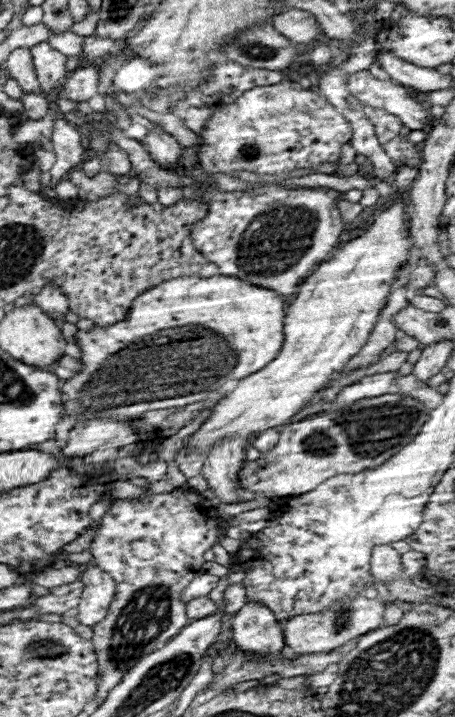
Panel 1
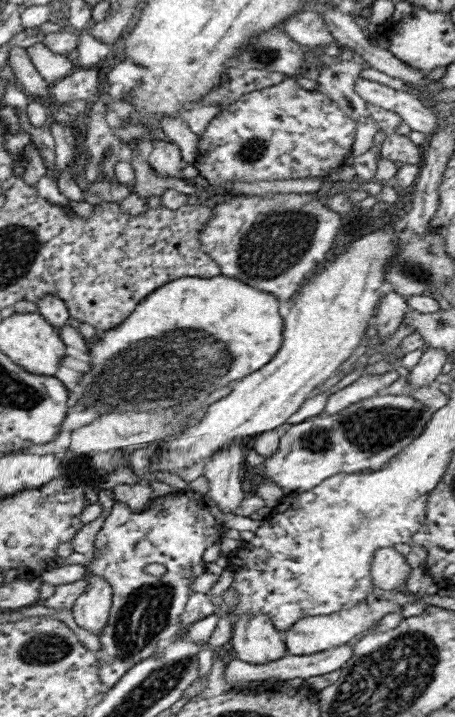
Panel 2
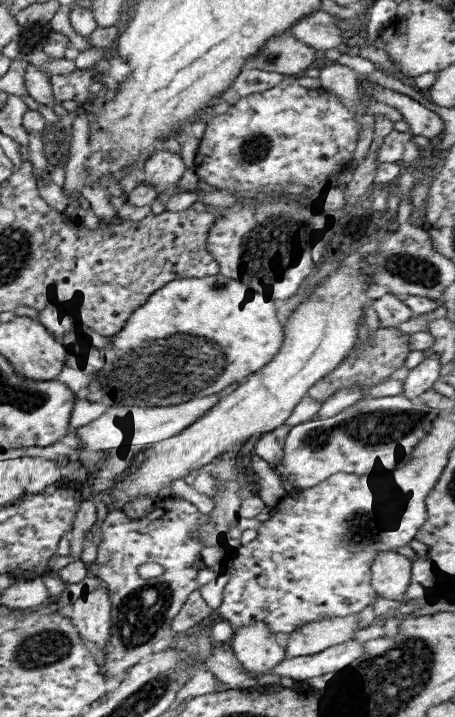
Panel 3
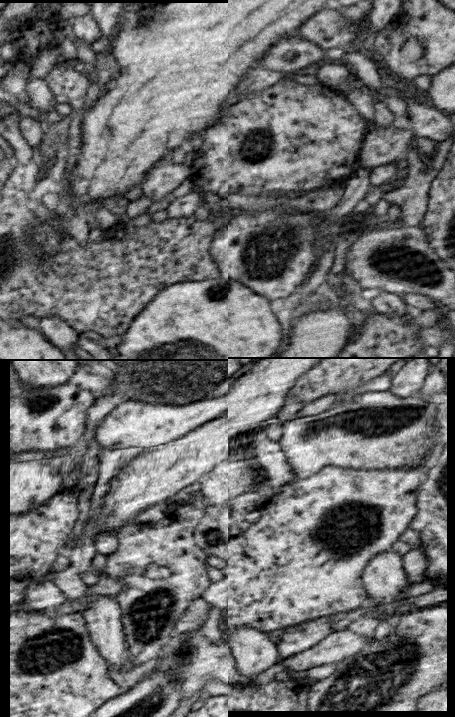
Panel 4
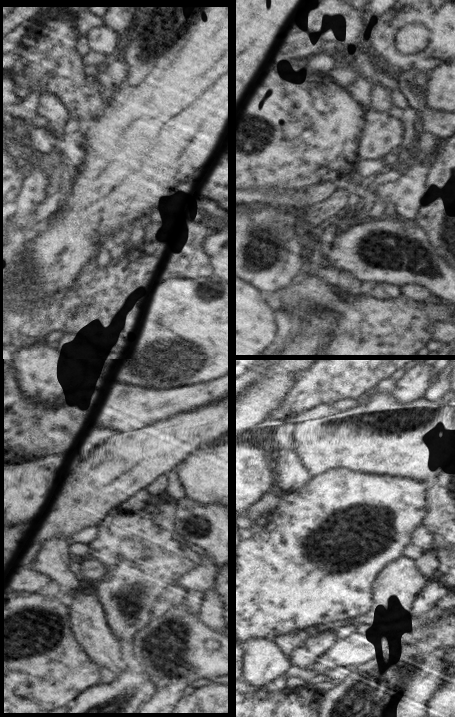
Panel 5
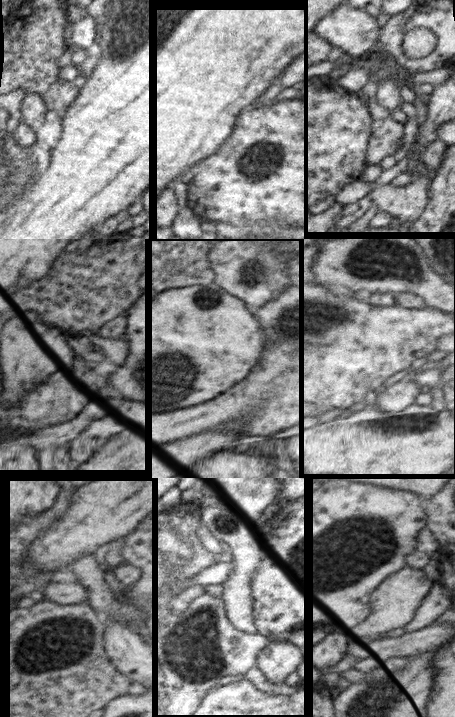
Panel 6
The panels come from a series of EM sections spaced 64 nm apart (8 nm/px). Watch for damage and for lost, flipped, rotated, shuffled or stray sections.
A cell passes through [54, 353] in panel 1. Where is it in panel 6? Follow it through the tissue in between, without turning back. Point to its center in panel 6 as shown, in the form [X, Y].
[28, 353]

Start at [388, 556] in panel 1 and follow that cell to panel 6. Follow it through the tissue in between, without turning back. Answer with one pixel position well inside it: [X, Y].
[394, 602]

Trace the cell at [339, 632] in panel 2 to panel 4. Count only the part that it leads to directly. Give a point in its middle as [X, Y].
[310, 635]

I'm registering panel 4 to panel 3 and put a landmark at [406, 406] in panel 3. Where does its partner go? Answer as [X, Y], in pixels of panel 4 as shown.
[398, 400]

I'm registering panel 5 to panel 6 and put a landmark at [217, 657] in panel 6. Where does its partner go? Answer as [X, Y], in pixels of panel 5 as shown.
[194, 659]

